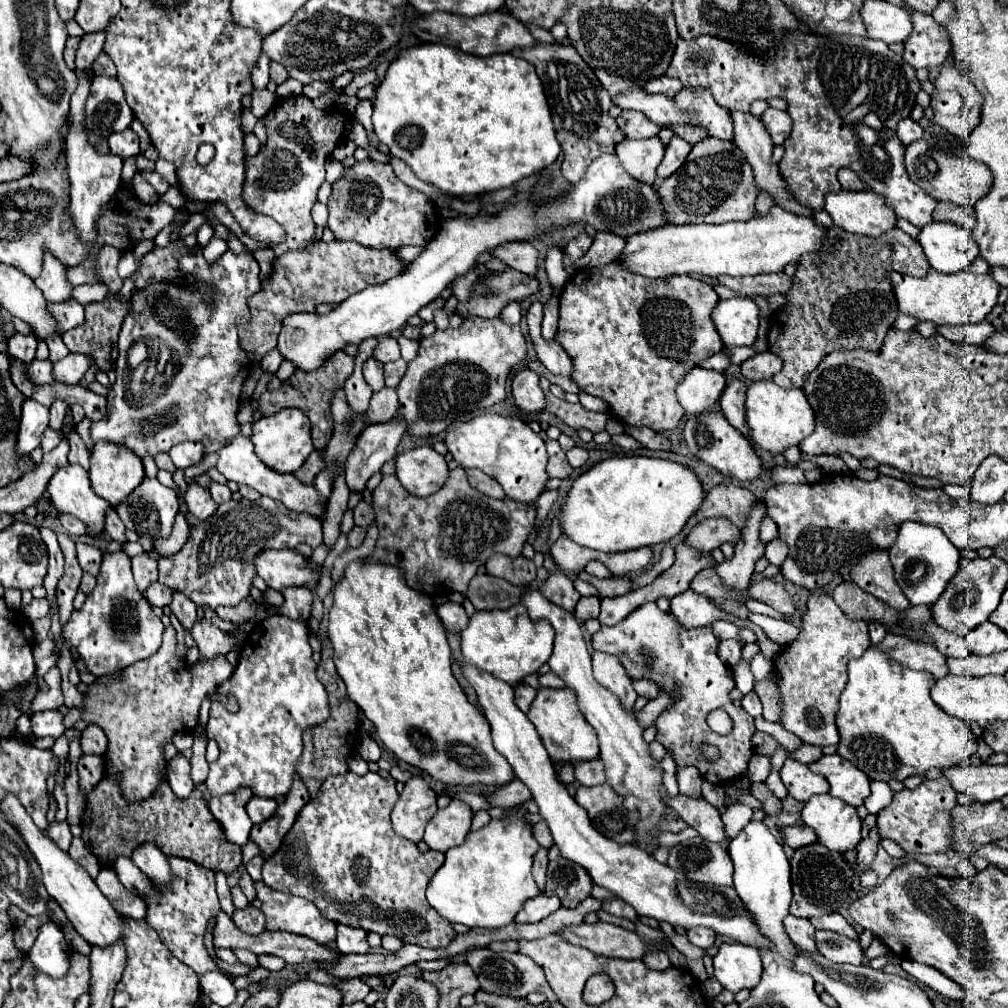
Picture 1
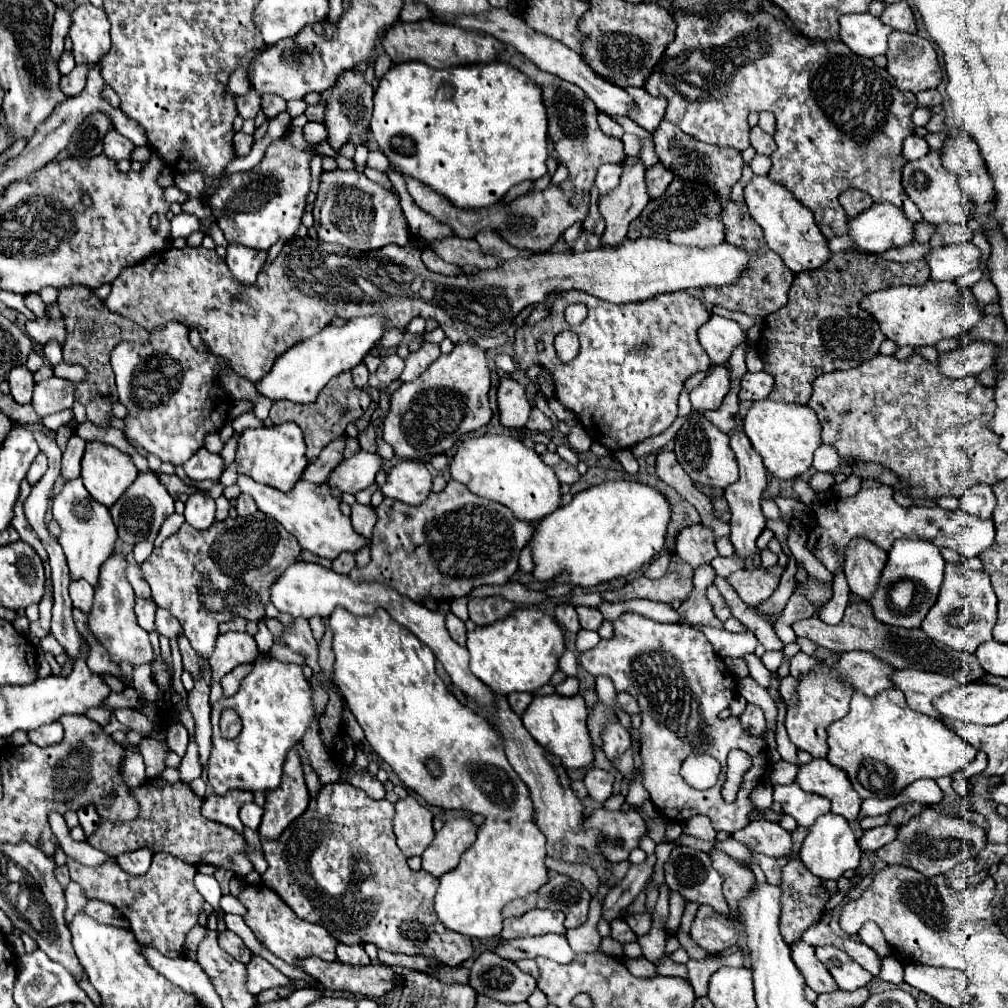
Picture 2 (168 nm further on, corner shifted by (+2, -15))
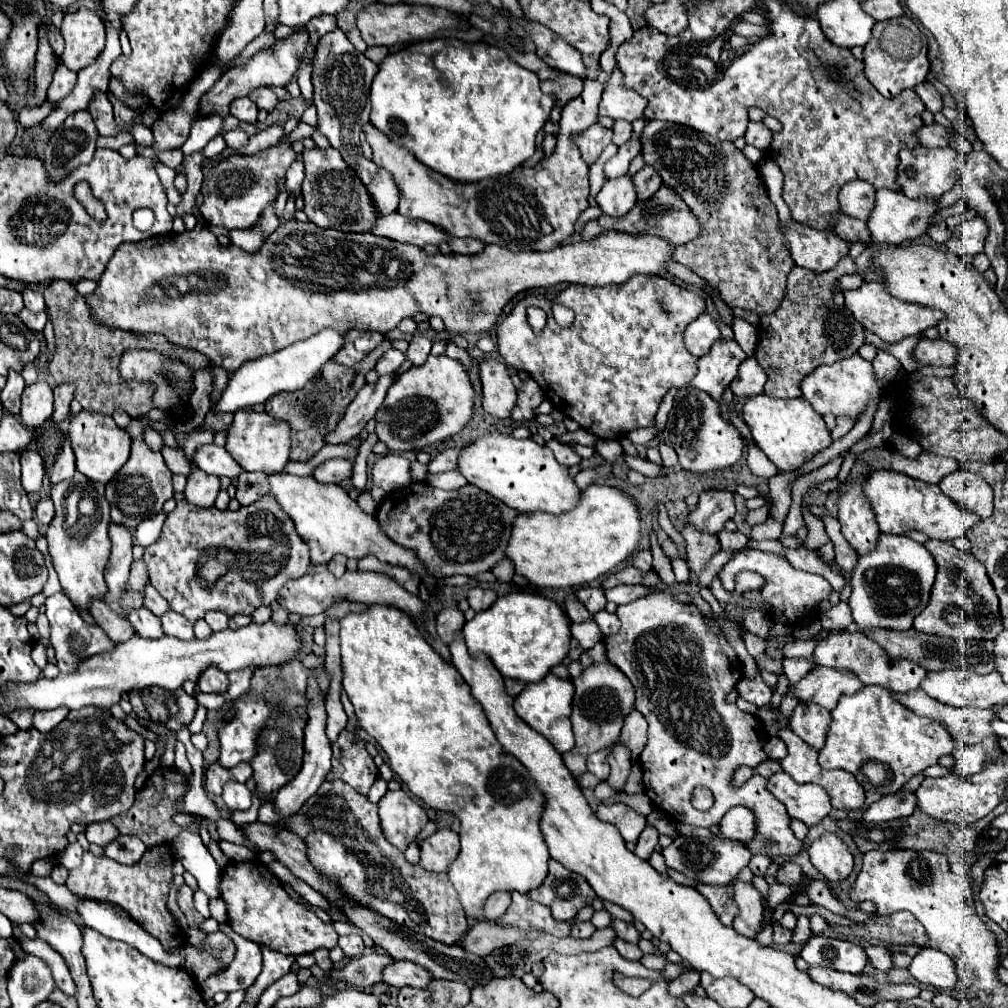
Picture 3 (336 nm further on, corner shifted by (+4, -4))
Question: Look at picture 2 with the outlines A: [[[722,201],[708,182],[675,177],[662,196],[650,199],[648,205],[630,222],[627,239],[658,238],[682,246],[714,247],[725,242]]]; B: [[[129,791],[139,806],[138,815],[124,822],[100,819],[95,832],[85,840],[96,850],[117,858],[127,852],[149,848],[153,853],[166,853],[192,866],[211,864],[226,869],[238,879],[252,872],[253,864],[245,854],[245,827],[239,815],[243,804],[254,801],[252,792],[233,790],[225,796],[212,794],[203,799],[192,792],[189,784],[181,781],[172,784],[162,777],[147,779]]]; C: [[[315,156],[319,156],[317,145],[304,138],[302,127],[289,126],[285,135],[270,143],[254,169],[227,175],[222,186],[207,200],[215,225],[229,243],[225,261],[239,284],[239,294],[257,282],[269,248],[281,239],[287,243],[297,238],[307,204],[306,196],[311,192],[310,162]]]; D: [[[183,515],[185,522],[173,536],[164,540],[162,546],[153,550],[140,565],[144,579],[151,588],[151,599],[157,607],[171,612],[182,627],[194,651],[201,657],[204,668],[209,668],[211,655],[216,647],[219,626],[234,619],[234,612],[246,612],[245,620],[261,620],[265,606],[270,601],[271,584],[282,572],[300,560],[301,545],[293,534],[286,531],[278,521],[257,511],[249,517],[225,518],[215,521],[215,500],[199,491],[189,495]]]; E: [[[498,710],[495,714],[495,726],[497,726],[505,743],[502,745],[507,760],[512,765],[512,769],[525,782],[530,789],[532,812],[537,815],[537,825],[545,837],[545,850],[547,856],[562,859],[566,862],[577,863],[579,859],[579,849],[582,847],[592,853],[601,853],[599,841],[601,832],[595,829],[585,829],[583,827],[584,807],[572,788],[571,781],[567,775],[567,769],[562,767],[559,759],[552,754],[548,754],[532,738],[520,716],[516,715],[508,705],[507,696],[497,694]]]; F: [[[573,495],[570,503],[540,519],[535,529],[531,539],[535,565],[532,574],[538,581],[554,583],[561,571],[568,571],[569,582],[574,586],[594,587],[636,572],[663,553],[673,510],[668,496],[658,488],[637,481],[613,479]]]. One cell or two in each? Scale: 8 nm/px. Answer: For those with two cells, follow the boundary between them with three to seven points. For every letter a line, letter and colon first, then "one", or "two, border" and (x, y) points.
A: one
B: two, border (203, 799), (200, 811), (208, 819), (231, 827), (242, 835)
C: two, border (229, 244), (236, 243), (266, 251)
D: two, border (215, 521), (205, 529), (197, 529), (188, 522), (185, 522)
E: one
F: one

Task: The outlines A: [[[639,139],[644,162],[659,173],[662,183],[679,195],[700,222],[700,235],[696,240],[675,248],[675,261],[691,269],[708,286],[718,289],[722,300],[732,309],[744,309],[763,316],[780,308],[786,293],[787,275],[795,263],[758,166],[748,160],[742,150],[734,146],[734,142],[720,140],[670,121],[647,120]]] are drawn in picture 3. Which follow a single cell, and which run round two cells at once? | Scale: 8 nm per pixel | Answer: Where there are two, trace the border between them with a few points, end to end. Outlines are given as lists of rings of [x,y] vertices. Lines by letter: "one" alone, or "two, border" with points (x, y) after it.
A: one

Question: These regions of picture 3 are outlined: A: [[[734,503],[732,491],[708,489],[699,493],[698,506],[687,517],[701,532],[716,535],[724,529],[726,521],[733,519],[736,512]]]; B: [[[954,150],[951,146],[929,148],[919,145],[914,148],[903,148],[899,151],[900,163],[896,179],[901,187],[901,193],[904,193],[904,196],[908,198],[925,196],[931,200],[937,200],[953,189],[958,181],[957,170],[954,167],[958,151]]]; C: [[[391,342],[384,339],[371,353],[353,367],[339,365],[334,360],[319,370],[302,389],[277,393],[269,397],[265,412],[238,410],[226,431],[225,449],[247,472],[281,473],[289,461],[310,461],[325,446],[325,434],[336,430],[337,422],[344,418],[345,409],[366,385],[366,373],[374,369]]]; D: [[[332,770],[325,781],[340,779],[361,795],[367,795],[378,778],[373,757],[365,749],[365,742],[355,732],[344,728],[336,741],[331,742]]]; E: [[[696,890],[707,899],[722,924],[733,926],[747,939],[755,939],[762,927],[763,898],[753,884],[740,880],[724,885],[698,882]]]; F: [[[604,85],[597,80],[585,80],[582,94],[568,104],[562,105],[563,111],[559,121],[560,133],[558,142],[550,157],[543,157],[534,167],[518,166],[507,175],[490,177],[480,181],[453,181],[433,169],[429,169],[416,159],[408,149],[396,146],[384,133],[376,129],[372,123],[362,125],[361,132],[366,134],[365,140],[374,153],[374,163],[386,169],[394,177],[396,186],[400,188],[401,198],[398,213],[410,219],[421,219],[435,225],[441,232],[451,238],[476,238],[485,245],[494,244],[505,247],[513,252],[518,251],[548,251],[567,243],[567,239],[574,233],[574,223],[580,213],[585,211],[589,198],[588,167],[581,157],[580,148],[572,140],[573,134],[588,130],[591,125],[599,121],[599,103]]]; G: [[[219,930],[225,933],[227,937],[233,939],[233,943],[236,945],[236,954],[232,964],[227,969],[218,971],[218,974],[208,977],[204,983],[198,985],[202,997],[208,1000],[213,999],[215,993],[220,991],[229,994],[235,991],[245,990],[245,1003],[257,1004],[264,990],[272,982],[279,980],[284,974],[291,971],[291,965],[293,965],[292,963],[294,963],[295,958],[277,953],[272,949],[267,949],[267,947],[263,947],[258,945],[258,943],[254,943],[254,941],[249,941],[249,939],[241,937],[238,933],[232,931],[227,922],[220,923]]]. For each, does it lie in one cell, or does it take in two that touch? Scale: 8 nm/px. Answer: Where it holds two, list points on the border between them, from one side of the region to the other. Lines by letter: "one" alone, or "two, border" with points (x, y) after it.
A: one
B: one
C: two, border (264, 412), (268, 412), (276, 419), (287, 423), (290, 432), (289, 460)
D: one
E: two, border (733, 882), (732, 901), (736, 905), (737, 910), (736, 916), (732, 921), (733, 925)
F: one
G: two, border (261, 946), (262, 968), (247, 990)

